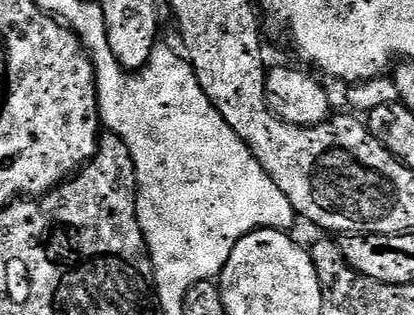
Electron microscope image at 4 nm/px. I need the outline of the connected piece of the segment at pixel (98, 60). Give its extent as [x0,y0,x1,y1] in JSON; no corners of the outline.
[90,40,293,287]

